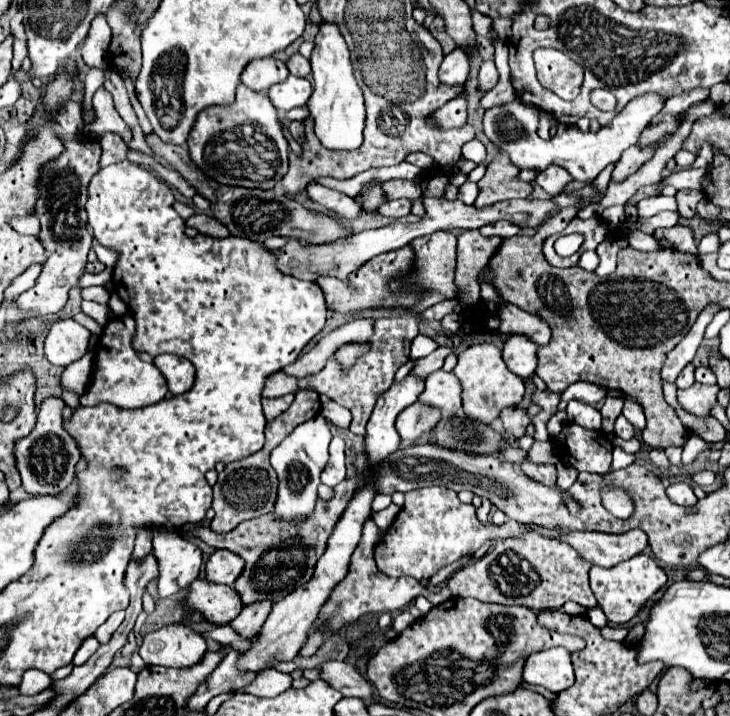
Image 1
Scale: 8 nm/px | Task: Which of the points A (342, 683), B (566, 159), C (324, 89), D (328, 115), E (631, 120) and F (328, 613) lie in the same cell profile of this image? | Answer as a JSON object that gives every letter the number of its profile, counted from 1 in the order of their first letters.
{"A":1,"B":2,"C":3,"D":3,"E":2,"F":4}

